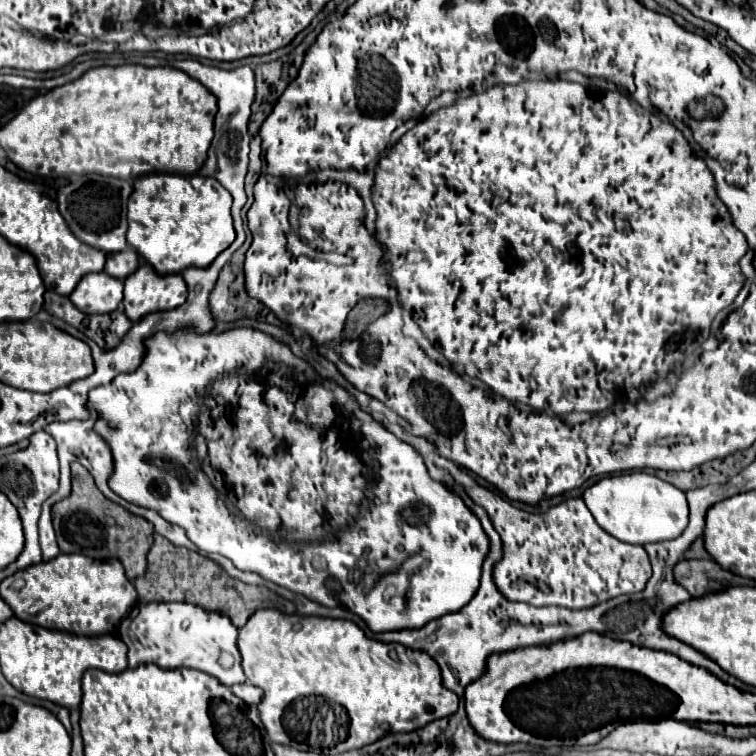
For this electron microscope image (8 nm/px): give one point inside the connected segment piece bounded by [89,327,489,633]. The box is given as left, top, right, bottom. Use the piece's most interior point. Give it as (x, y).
(284, 439)

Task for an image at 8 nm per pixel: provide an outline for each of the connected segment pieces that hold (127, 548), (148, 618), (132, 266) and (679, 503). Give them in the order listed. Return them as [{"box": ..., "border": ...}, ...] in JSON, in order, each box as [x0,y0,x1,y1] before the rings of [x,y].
[{"box":[51,463,153,581],"border":[[[71,463],[71,495],[51,507],[51,519],[63,553],[83,553],[93,559],[119,559],[125,575],[133,581],[147,571],[147,553],[153,545],[153,527],[147,519],[129,513],[117,503],[109,501],[91,479],[91,473],[81,463]]]},{"box":[117,603,245,687],"border":[[[137,603],[121,621],[117,637],[129,649],[131,669],[143,663],[155,663],[163,669],[189,667],[217,677],[227,687],[245,683],[237,649],[237,627],[223,613],[203,611],[191,603]]]},{"box":[105,247,139,279],"border":[[[127,247],[125,251],[119,253],[109,253],[107,263],[105,263],[105,273],[109,273],[115,279],[125,279],[139,267],[139,255],[135,249]]]},{"box":[583,473,687,545],"border":[[[623,473],[603,477],[583,493],[583,501],[595,521],[613,537],[631,545],[647,545],[677,539],[687,527],[685,493],[659,477],[647,473]]]}]

